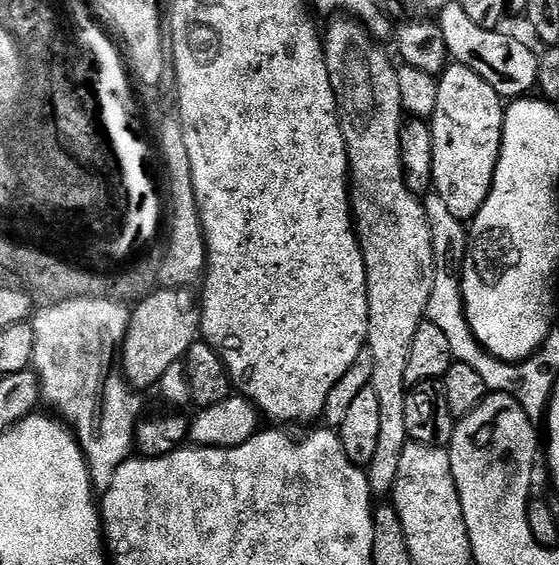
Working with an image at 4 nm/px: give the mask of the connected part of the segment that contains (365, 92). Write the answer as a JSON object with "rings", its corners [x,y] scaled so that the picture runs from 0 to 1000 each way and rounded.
{"rings":[[[603,30],[594,35],[589,50],[578,55],[578,81],[581,85],[581,113],[585,129],[592,136],[592,158],[599,165],[603,181],[603,211],[610,216],[610,234],[617,251],[617,269],[624,280],[624,372],[631,384],[631,398],[639,411],[639,427],[646,434],[649,448],[649,469],[657,476],[657,547],[660,549],[660,596],[657,619],[664,625],[664,639],[671,639],[671,660],[667,662],[665,683],[671,688],[671,704],[678,710],[678,782],[671,795],[671,809],[664,809],[657,828],[660,844],[660,867],[674,880],[696,880],[703,874],[707,844],[714,837],[714,814],[721,811],[721,795],[735,782],[728,766],[728,710],[725,694],[728,690],[728,630],[735,627],[735,604],[742,596],[742,582],[762,570],[764,533],[771,533],[771,512],[778,476],[778,448],[775,446],[775,421],[771,419],[771,398],[760,375],[758,358],[739,343],[737,335],[725,319],[725,301],[717,285],[717,265],[714,264],[714,228],[721,216],[721,191],[714,172],[714,143],[710,142],[710,119],[685,92],[680,90],[676,71],[669,69],[651,48],[635,34],[623,30]]]}

